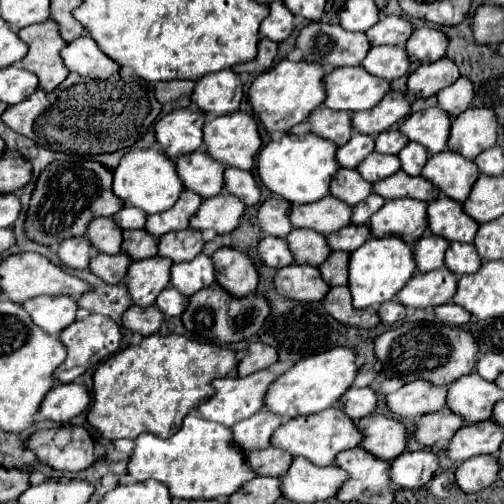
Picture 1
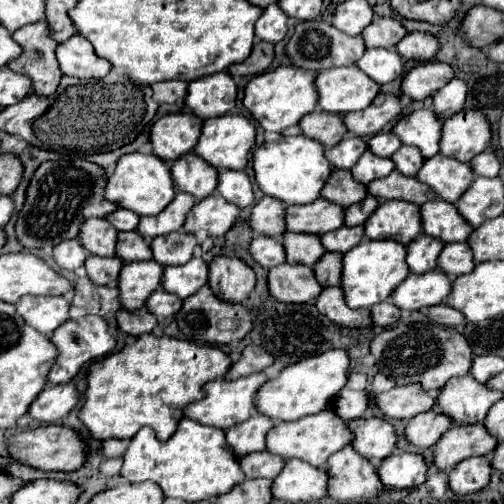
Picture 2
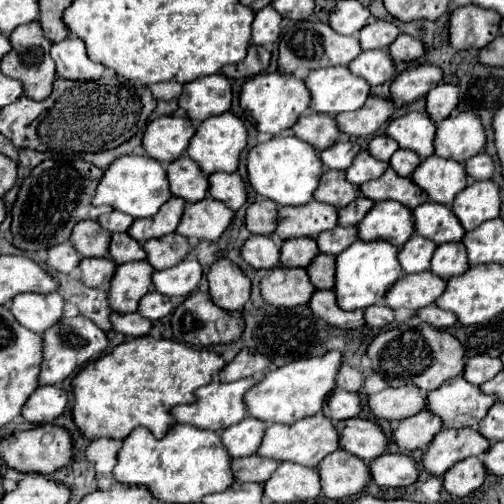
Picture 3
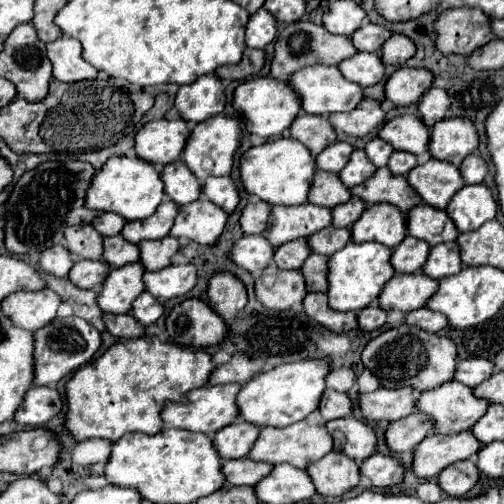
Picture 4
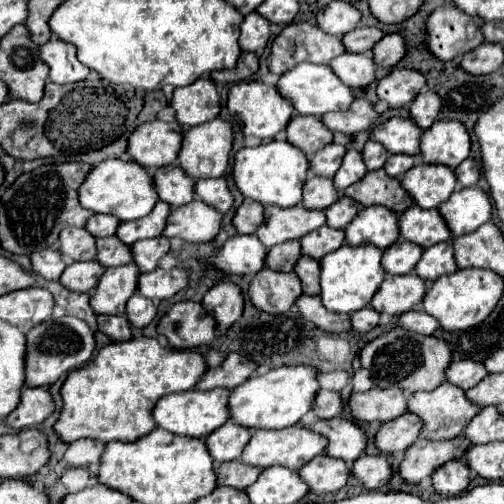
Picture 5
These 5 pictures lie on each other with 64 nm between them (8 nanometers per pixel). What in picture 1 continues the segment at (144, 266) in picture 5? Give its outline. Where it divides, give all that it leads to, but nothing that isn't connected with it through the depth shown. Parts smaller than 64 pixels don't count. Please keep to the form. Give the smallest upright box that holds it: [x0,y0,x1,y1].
[158,228,206,262]

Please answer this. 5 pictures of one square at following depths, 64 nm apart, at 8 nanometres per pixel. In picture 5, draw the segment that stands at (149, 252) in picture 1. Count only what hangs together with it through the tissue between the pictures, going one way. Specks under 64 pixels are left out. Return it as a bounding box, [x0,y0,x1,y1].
[98,236,132,266]

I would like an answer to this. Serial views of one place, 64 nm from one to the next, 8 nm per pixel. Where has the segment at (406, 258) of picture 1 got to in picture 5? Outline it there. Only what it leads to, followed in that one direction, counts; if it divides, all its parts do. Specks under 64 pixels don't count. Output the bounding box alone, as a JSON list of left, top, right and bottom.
[320,244,386,314]

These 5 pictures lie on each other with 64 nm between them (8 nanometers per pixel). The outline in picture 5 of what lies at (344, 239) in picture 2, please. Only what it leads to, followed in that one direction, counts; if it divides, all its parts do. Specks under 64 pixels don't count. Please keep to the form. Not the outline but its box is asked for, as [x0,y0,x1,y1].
[300,226,346,260]

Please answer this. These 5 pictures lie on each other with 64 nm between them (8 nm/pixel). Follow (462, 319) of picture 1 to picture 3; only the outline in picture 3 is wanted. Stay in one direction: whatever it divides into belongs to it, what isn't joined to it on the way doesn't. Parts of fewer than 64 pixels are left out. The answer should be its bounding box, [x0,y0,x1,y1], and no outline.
[418,304,458,328]

